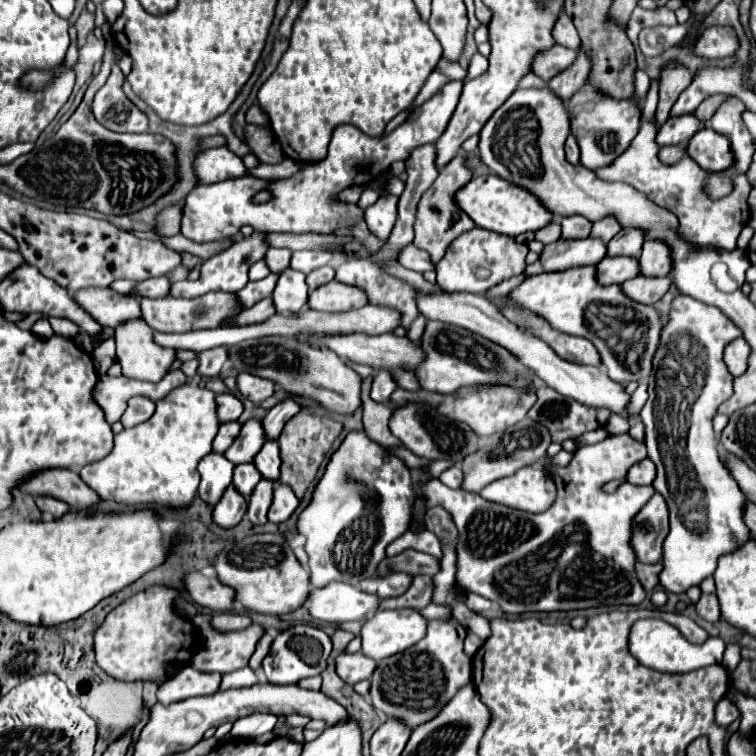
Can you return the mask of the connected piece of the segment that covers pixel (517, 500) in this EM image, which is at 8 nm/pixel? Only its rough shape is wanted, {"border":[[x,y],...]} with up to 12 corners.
{"border":[[538,465],[492,481],[480,495],[528,513],[556,501],[556,485]]}

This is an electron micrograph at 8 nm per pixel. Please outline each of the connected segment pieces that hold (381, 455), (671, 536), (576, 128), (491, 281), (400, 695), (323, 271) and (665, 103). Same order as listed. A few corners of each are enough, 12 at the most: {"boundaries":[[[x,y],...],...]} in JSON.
{"boundaries":[[[346,435],[298,519],[312,587],[372,577],[410,469]],[[678,295],[640,411],[670,509],[660,585],[750,539],[712,417],[742,329]],[[592,81],[566,101],[580,163],[610,165],[640,127],[640,105]],[[472,229],[436,265],[441,289],[486,293],[522,275],[528,245]],[[466,629],[382,659],[372,705],[418,727],[472,681]],[[320,267],[306,277],[310,291],[334,279],[334,269]],[[670,65],[660,77],[656,123],[668,119],[678,95],[692,83],[682,65]]]}

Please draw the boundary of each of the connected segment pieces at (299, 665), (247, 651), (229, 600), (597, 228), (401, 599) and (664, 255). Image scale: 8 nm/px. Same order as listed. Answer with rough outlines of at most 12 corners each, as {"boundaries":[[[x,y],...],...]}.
{"boundaries":[[[294,625],[276,635],[262,661],[280,685],[320,675],[332,641],[322,629]],[[210,615],[192,619],[200,653],[192,667],[232,673],[248,665],[264,629],[218,633]],[[202,573],[184,583],[192,599],[212,611],[234,611],[236,591]],[[608,217],[592,225],[590,237],[608,243],[620,225]],[[426,575],[412,577],[406,593],[380,601],[380,609],[432,603],[434,581]],[[646,241],[638,263],[646,277],[668,277],[668,245]]]}

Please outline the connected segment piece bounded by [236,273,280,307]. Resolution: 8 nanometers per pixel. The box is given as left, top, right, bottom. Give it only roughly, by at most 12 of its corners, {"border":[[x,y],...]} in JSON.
{"border":[[280,273],[250,281],[236,293],[244,307],[270,297]]}

